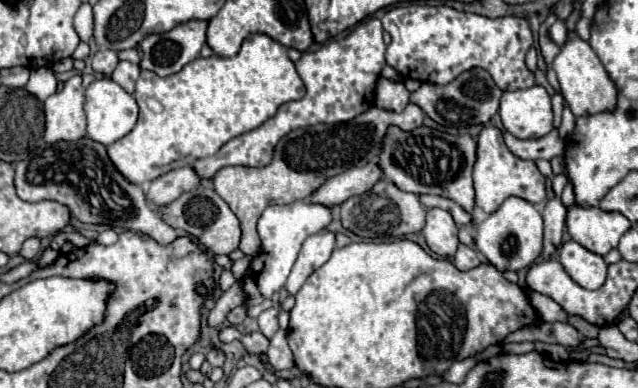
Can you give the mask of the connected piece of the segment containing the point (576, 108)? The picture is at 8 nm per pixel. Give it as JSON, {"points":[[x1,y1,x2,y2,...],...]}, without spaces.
{"points":[[576,33,568,35,566,45,560,49,560,53,556,55,556,59,552,63,552,69,556,71,562,95,576,117,588,117,588,115,616,109,616,101,618,101,616,83,610,79,610,75,602,67,600,59,592,51,592,47,586,41,582,41]]}

